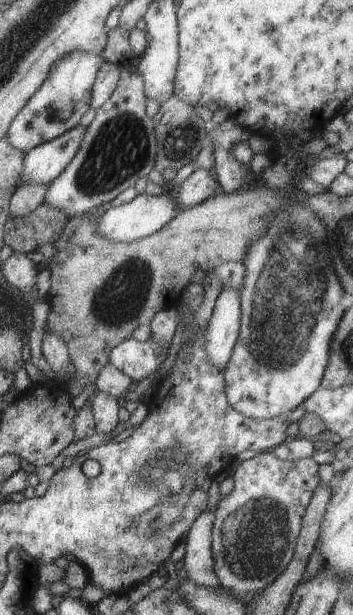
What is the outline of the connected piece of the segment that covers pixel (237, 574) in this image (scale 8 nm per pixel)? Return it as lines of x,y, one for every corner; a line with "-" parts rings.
270,450
234,466
230,476
233,488
213,510
211,525
211,554
214,573
222,588
234,595
256,592
271,584
286,569
294,555
294,546
299,536
302,516
320,479
318,465
309,458
282,461
275,458

